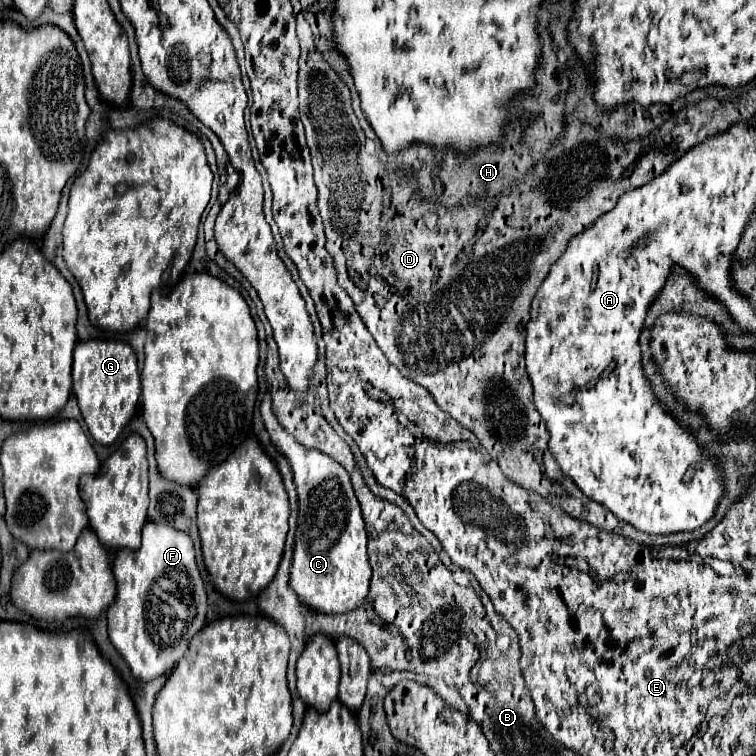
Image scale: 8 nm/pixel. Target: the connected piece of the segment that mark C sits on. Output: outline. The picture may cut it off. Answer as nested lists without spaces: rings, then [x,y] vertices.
[[[269,394],[263,398],[261,416],[271,442],[291,466],[299,494],[299,518],[289,586],[295,590],[299,602],[313,612],[351,612],[367,598],[371,566],[367,558],[367,532],[349,474],[327,454],[297,444],[297,440],[283,430],[277,418],[273,418]]]

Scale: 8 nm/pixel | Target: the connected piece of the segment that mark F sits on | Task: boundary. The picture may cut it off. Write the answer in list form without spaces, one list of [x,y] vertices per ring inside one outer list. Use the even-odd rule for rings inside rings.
[[[147,522],[139,550],[121,550],[113,562],[117,598],[107,610],[109,638],[137,680],[147,682],[173,670],[191,638],[205,626],[207,594],[197,570],[191,538],[165,524]]]

